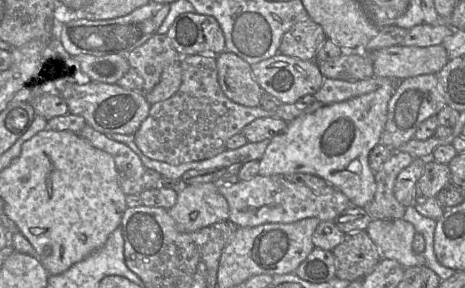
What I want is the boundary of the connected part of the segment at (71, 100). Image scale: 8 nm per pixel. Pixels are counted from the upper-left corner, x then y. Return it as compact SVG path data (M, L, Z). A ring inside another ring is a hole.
M88 82L85 84L68 83L62 92L69 113L82 116L86 124L104 134L132 134L147 118L151 105L143 91L125 89L118 84Z

